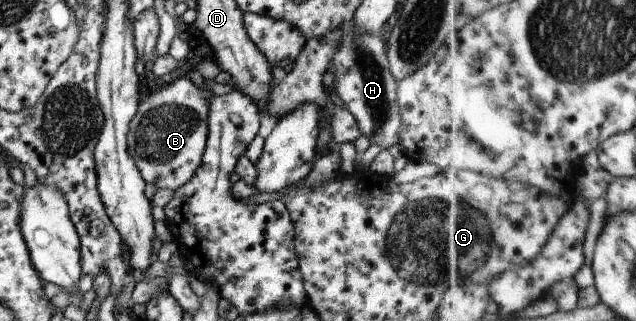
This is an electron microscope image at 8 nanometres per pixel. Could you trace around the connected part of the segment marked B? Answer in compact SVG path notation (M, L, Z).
M181 77L161 84L139 100L134 116L128 122L126 146L144 184L176 190L190 180L200 166L206 146L208 100L200 88Z

